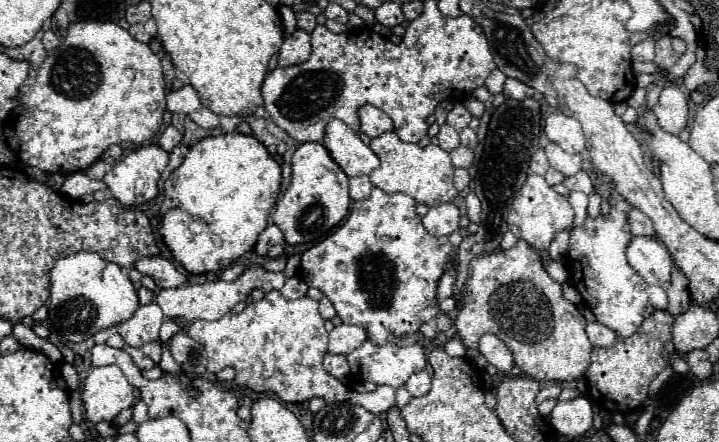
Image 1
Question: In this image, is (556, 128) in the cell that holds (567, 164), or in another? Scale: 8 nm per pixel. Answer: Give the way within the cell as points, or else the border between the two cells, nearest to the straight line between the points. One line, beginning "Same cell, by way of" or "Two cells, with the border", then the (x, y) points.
Two cells, with the border (547, 142), (556, 143), (557, 145), (559, 145), (559, 147), (563, 148), (563, 151), (567, 151), (567, 153), (577, 153)

